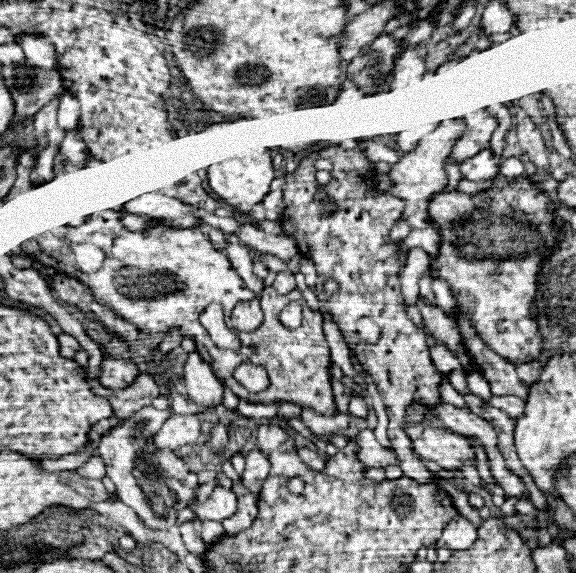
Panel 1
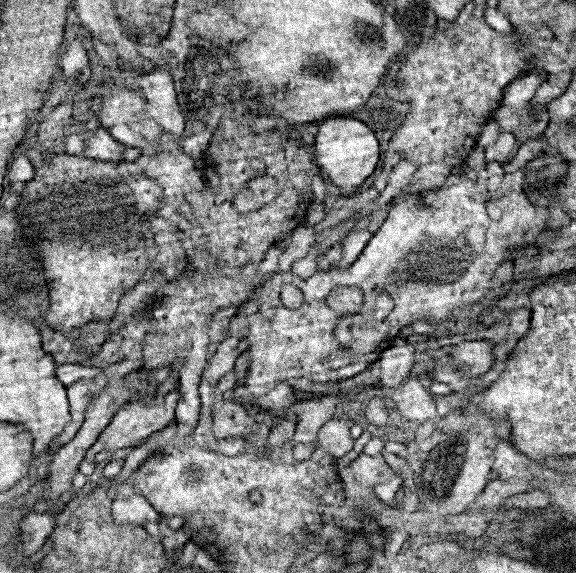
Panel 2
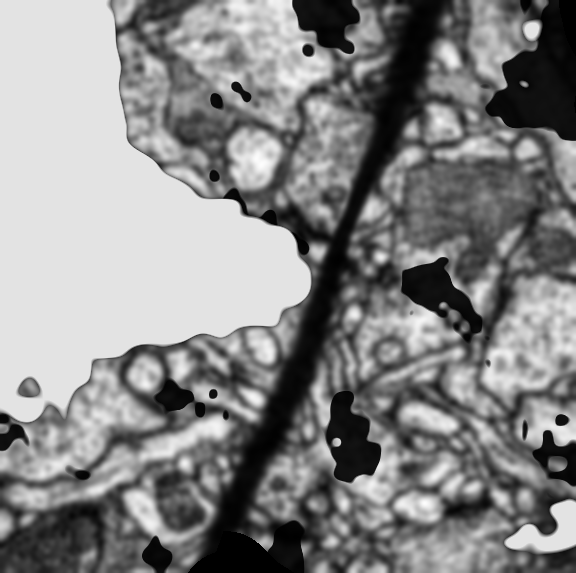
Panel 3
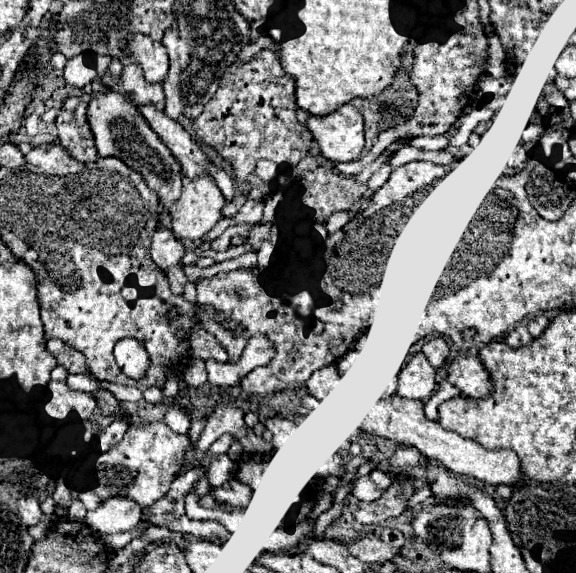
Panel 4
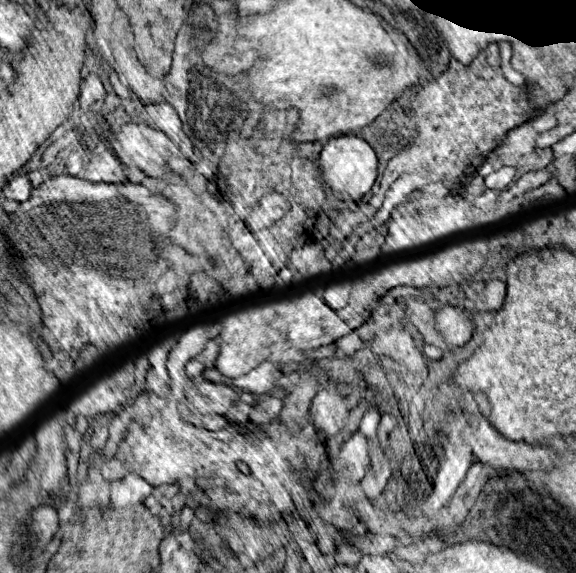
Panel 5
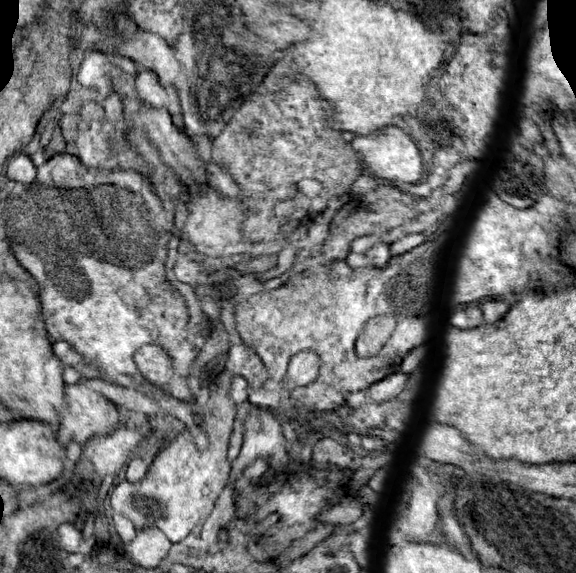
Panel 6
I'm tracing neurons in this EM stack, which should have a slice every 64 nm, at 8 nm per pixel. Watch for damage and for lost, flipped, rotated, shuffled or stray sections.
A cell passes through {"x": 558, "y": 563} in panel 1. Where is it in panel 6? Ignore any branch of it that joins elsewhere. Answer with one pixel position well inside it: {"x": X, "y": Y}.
{"x": 70, "y": 538}

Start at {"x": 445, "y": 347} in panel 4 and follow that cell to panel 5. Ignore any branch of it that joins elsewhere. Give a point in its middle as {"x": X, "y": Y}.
{"x": 422, "y": 316}

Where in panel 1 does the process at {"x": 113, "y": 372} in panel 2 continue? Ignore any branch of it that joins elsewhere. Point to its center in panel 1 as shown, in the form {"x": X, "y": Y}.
{"x": 450, "y": 397}

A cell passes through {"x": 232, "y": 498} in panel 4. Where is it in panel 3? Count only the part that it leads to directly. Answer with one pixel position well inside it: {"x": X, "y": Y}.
{"x": 319, "y": 503}

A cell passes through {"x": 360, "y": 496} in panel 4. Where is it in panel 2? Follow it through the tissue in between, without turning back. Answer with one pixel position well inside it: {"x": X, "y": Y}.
{"x": 368, "y": 471}

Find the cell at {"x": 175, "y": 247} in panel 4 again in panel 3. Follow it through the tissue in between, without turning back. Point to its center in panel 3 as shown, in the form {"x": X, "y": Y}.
{"x": 379, "y": 257}

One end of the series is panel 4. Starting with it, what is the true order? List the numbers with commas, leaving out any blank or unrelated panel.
4, 6, 3, 5, 2, 1

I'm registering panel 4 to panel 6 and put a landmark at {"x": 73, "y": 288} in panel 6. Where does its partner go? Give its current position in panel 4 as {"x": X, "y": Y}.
{"x": 66, "y": 279}

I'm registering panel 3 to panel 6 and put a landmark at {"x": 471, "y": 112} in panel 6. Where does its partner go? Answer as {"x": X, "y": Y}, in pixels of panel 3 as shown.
{"x": 142, "y": 112}

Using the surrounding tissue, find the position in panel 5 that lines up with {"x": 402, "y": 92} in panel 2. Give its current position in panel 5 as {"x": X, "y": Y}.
{"x": 408, "y": 119}

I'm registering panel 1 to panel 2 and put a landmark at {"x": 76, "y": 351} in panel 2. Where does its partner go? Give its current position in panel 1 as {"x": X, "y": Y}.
{"x": 505, "y": 383}

